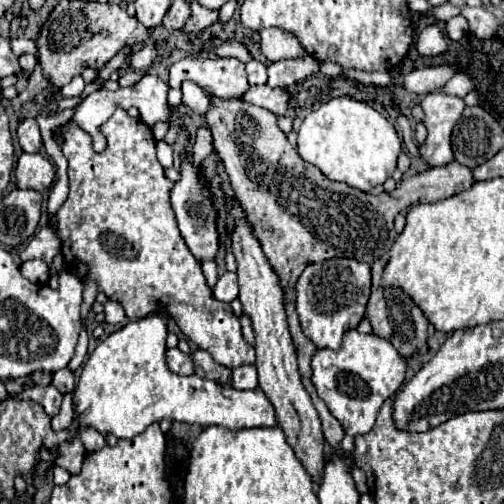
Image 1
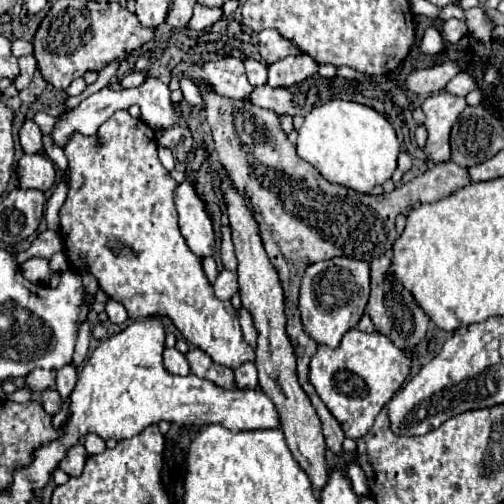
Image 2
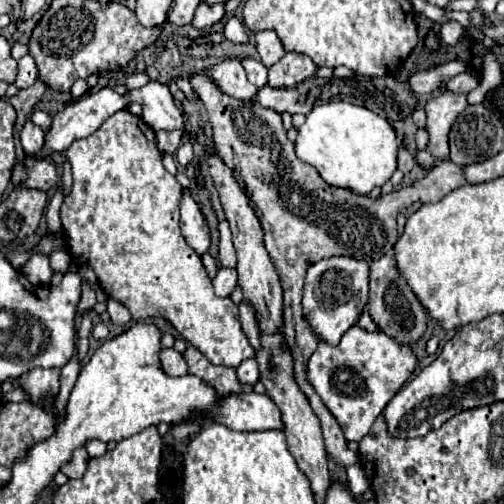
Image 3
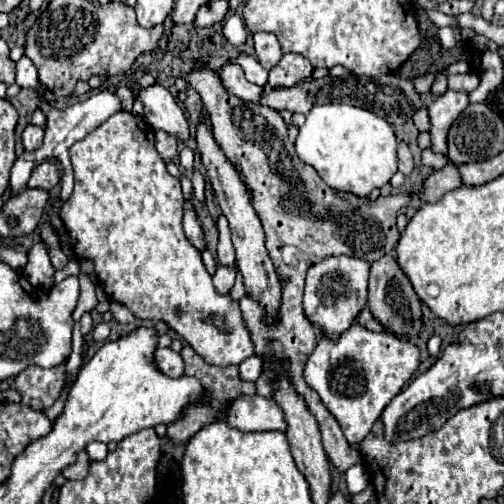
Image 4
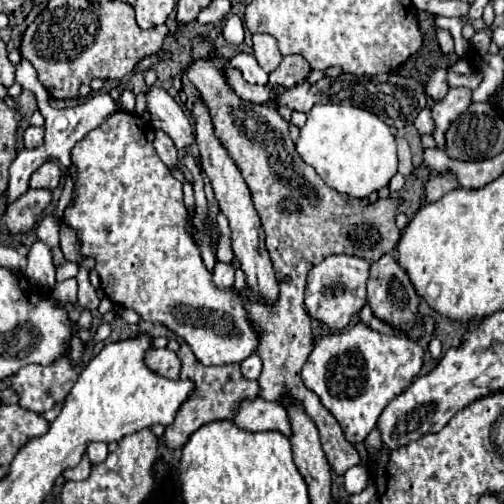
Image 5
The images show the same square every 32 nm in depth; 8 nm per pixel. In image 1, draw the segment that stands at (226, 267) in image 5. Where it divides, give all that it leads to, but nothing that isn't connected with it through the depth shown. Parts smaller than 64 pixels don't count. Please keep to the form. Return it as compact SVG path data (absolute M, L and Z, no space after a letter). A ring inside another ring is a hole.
M224 272L216 286L214 286L214 296L222 302L232 302L238 296L238 276L236 272Z

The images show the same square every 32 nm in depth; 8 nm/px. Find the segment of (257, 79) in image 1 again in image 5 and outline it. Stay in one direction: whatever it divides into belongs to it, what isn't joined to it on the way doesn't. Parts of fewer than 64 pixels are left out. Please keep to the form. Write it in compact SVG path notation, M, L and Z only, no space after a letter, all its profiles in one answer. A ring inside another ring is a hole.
M246 52L236 54L230 60L230 66L240 70L244 80L250 82L250 84L268 84L268 74L258 66L258 62L256 62L256 58L252 54L246 54Z

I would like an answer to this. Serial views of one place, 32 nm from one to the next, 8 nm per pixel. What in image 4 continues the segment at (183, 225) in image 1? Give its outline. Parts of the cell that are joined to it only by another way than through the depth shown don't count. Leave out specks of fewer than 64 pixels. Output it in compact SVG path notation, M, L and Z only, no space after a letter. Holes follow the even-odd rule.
M184 202L184 232L198 250L206 248L204 230L202 230L202 226L198 222L198 216L196 216L196 210L194 210L194 206L190 202Z

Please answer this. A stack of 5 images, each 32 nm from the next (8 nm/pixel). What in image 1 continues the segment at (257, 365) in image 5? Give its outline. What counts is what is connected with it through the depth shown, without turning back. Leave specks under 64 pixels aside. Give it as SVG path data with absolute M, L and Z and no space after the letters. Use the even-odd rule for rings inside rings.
M244 364L240 368L234 368L232 370L232 386L236 390L254 390L258 386L256 366L254 364Z

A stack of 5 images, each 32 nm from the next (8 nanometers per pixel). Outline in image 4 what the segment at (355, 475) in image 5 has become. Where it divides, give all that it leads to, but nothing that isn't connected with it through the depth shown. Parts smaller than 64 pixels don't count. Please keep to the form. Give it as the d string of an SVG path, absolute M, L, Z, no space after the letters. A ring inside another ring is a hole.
M356 464L346 470L346 486L350 494L360 494L368 486L368 476L362 464Z

